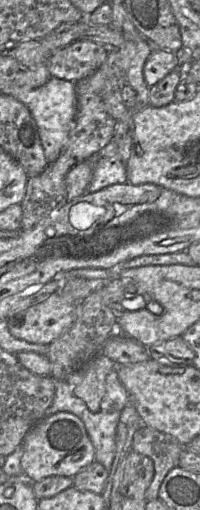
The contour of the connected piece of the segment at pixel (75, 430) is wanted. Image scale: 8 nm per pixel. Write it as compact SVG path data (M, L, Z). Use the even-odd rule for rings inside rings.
M57 412L44 417L24 439L21 468L29 482L39 482L50 476L73 478L81 469L95 461L95 451L83 422L69 412Z

